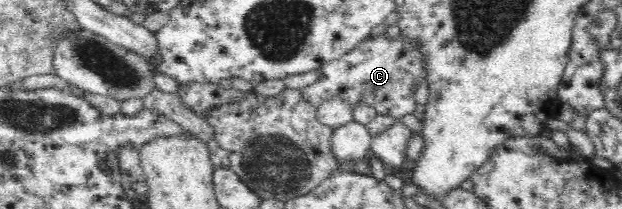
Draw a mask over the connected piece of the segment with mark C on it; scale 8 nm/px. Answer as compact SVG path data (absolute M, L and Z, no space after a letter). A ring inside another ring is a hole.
M383 35L369 37L343 57L320 67L319 71L323 73L320 80L300 89L302 98L315 107L335 93L340 93L343 99L353 104L362 99L373 105L379 114L393 121L399 121L419 107L414 93L416 82L424 77L423 68L400 36L393 40L387 40Z

